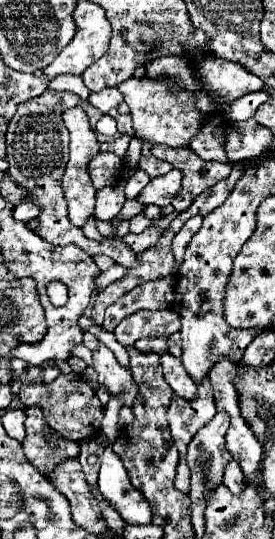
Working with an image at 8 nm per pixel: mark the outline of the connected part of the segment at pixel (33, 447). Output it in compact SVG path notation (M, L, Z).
M40 407L26 409L26 439L22 443L26 457L34 463L34 467L48 475L48 469L56 465L56 457L78 457L80 447L70 439L60 441L44 441L46 421L42 419Z

